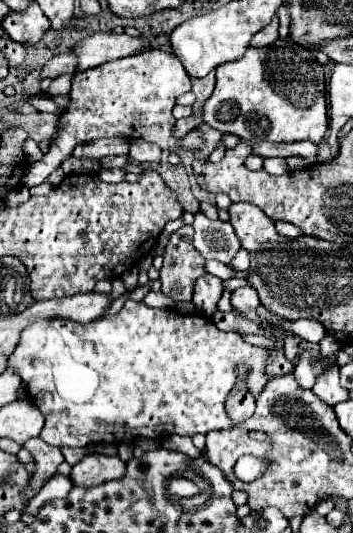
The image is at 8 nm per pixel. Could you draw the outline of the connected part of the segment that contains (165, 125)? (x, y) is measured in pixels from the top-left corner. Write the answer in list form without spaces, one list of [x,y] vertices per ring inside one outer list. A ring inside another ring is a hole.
[[[148,49],[144,53],[136,53],[130,57],[122,57],[110,63],[104,63],[96,69],[78,71],[72,77],[70,103],[60,115],[58,131],[50,139],[50,149],[42,161],[32,163],[24,173],[24,185],[34,187],[46,181],[46,177],[62,165],[66,157],[70,157],[76,143],[88,143],[102,137],[124,137],[144,139],[156,143],[166,151],[198,151],[204,147],[204,135],[200,129],[188,131],[186,137],[176,139],[172,135],[176,119],[172,117],[172,109],[176,99],[190,91],[190,77],[178,57],[174,53],[166,53],[160,49]]]

